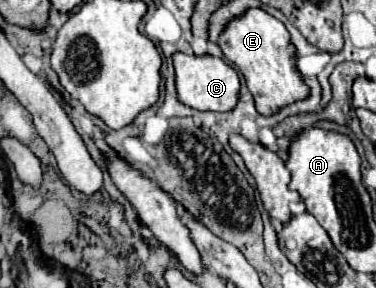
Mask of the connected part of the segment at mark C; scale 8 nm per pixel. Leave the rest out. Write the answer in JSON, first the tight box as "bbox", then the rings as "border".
{"bbox":[174,53,240,111],"border":[[[174,53],[174,69],[176,69],[176,89],[178,99],[196,109],[196,111],[230,111],[236,107],[240,97],[240,77],[238,73],[218,57],[212,55],[184,55]]]}

